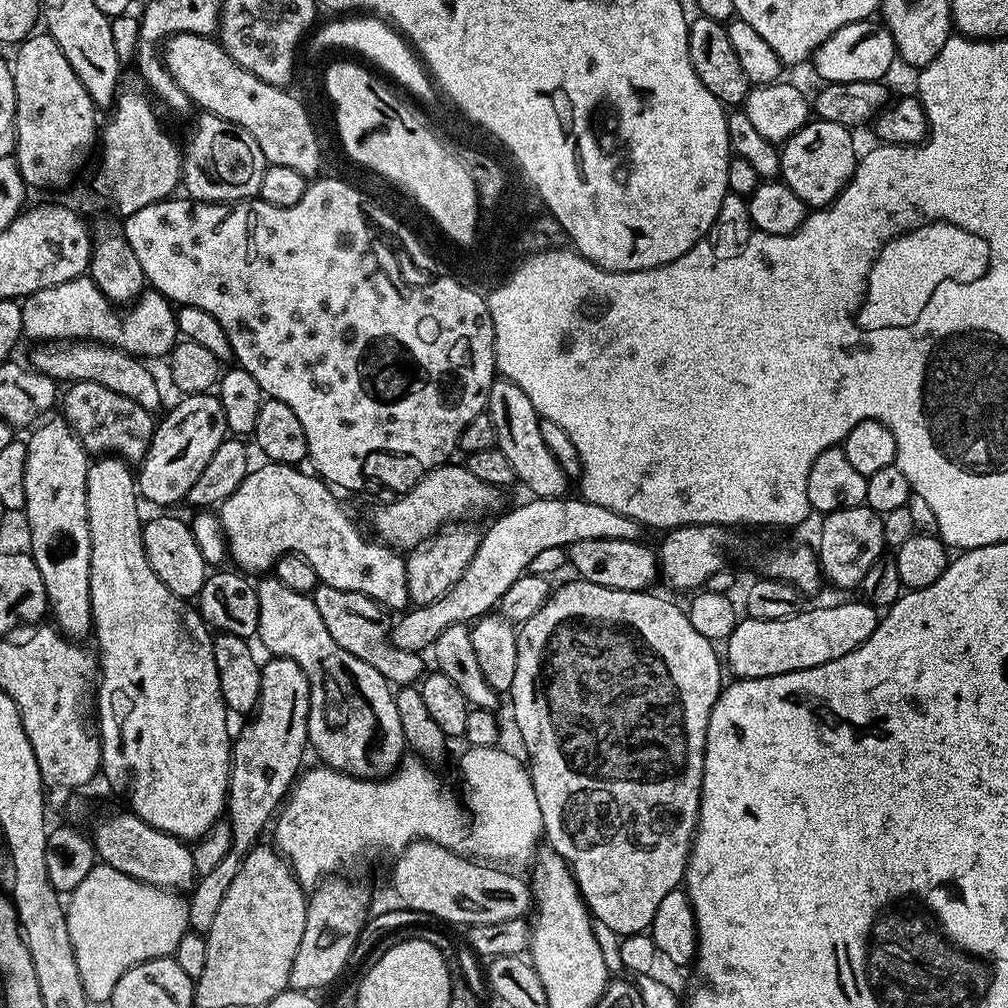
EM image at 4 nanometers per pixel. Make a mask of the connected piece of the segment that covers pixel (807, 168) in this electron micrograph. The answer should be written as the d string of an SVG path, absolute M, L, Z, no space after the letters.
M816 118L804 124L802 130L798 130L784 141L780 148L780 176L784 184L790 186L790 190L794 190L794 194L798 194L798 198L802 198L802 202L807 204L809 209L825 208L850 182L858 163L858 151L856 152L852 135L854 135L853 129L845 125Z

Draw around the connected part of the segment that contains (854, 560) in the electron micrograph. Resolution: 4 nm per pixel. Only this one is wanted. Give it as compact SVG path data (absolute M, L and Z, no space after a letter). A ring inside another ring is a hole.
M862 503L846 510L829 512L821 520L824 521L820 524L818 559L823 579L827 583L829 580L836 588L859 589L866 578L866 570L870 570L877 558L886 552L882 534L883 515Z

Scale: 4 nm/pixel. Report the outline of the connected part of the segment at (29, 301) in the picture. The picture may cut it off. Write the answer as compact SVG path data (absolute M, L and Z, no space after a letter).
M85 274L74 278L70 282L62 282L53 288L38 290L34 294L23 297L20 304L22 310L23 335L28 336L32 342L75 342L87 340L98 344L110 344L114 348L121 348L124 352L130 352L137 358L149 358L148 356L167 357L171 353L173 344L177 343L176 313L173 305L163 294L155 290L145 290L136 297L134 303L127 309L124 317L120 317L115 307L98 290L98 286L92 281L91 276Z

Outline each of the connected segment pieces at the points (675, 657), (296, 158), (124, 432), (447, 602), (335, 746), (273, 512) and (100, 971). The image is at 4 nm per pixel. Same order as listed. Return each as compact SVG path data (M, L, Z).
M572 578L569 584L561 588L559 585L538 610L538 614L519 625L516 634L518 666L514 666L514 682L510 689L512 716L516 719L520 740L528 751L526 760L532 773L534 794L538 794L538 806L542 810L543 839L546 844L548 840L547 847L551 851L568 863L589 912L595 919L606 922L620 938L647 933L655 911L666 894L679 889L684 883L688 854L692 851L692 837L696 835L696 823L700 817L706 730L714 702L722 691L722 660L716 657L717 645L702 638L702 634L690 626L688 613L681 605L679 608L674 601L663 600L654 593L652 590L610 590L606 586L594 586L594 582L579 578Z
M179 32L176 36L169 36L162 44L162 59L170 78L188 95L193 105L197 104L197 109L242 126L242 130L246 130L252 135L254 142L258 142L258 150L262 150L268 164L290 166L290 170L298 170L298 174L309 178L319 173L316 171L320 168L320 140L316 137L316 128L312 125L303 102L298 97L291 96L291 91L270 86L262 82L262 78L250 74L250 70L238 66L238 62L234 62L234 58L226 54L219 39L212 36L199 36L189 32Z
M73 380L65 388L68 389L62 392L62 418L74 430L89 454L96 458L105 454L118 456L129 462L143 460L152 441L153 413L146 411L138 402L126 398L126 394L118 394L98 382Z
M576 494L528 498L525 504L502 513L488 529L483 529L474 558L470 558L466 570L462 570L462 578L458 578L446 594L429 604L409 607L401 615L405 616L393 626L390 643L406 651L423 653L431 649L442 630L489 615L499 605L506 590L510 590L510 586L528 571L530 562L534 562L534 557L542 550L551 550L553 546L567 549L569 544L587 542L590 538L640 540L640 532L641 524L626 518L626 514L618 514Z
M275 574L263 577L264 581L256 584L258 594L258 630L256 636L269 648L273 657L290 658L302 666L310 686L310 718L308 719L308 742L311 751L321 756L327 767L337 772L346 772L350 776L362 776L365 780L375 780L391 776L400 767L400 761L406 755L406 745L402 734L402 721L398 719L398 706L393 685L378 674L371 665L371 659L363 655L342 650L334 638L330 638L330 630L326 630L326 622L322 622L322 614L318 614L318 606L307 592L290 590L290 586L282 586Z
M264 462L261 465L261 468L253 467L248 477L238 486L238 490L234 490L218 505L220 527L224 529L226 548L237 569L248 574L264 574L281 556L288 552L296 552L302 558L306 558L310 566L314 566L320 584L329 584L343 592L366 594L388 610L404 610L409 607L405 557L397 549L371 535L363 536L355 518L348 513L347 506L335 496L337 493L311 471L300 472L304 470L290 464Z
M98 862L78 882L78 886L67 897L66 926L70 930L70 942L74 946L74 956L78 962L78 972L82 974L82 986L86 990L89 1001L111 1001L114 994L114 982L126 974L134 966L147 960L173 955L182 942L188 926L188 901L179 891L167 888L156 888L141 880L122 874L122 870L114 870L114 866Z

